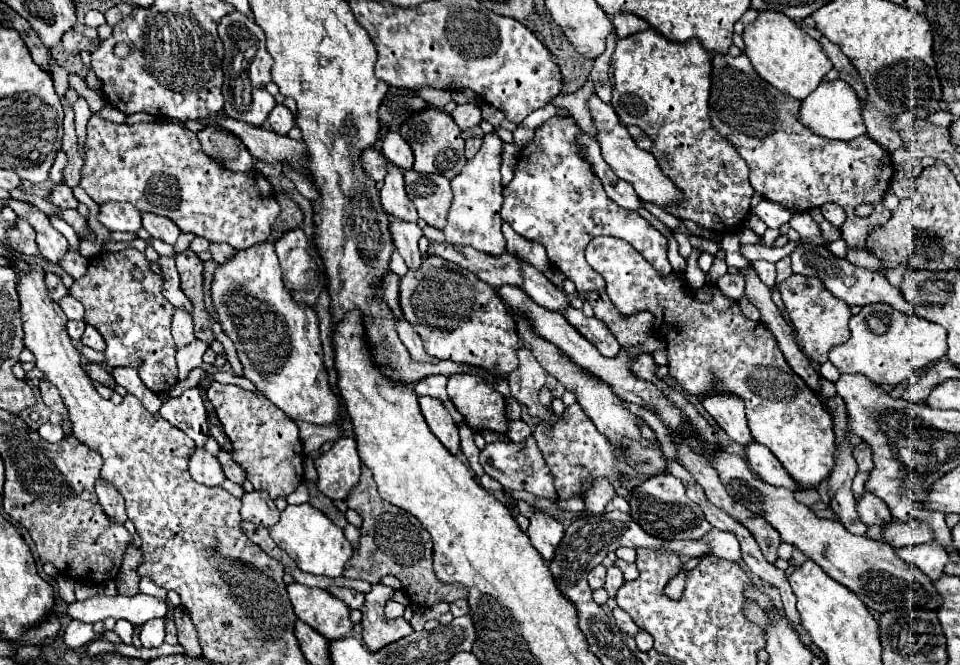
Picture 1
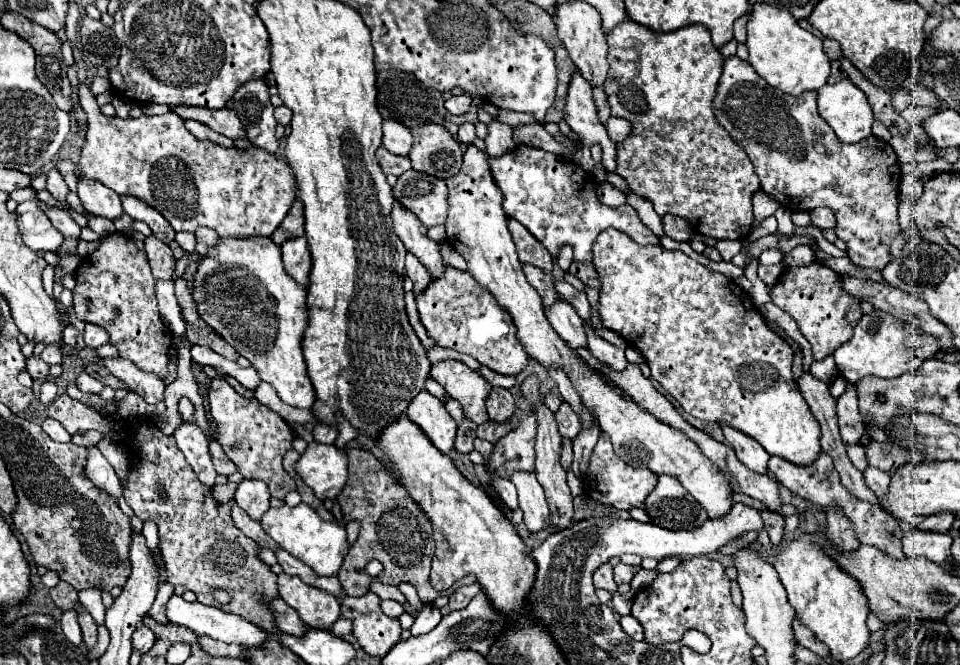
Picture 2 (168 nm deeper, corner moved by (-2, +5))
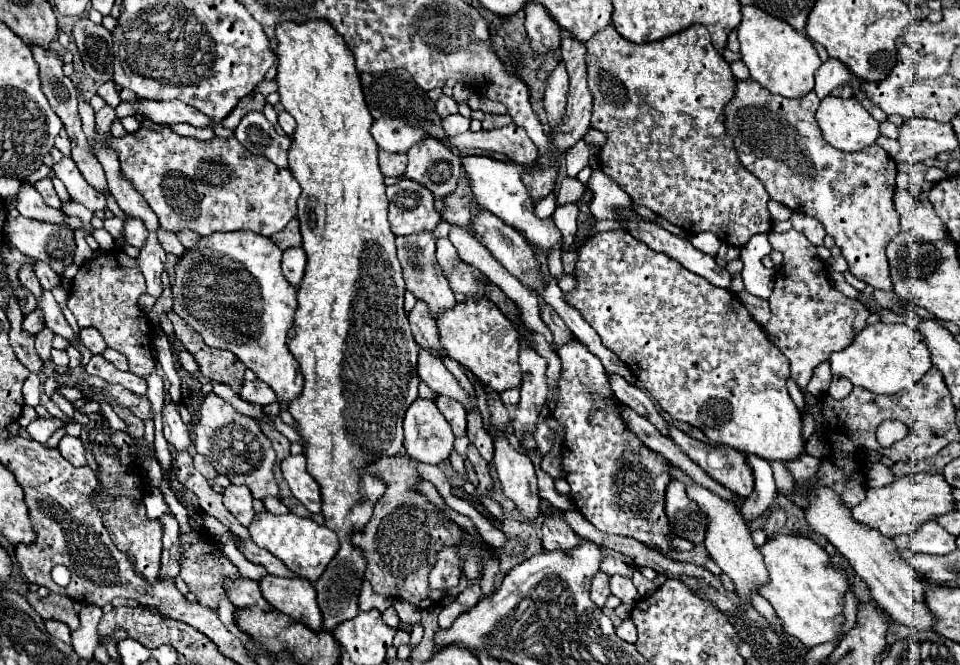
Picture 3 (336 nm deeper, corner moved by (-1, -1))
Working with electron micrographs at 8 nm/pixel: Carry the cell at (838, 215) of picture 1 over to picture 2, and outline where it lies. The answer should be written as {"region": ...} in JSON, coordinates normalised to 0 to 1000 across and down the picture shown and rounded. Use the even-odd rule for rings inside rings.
{"region":[[[850,313],[844,319],[844,325],[846,325],[846,340],[854,346],[871,340],[871,322],[865,313]]]}

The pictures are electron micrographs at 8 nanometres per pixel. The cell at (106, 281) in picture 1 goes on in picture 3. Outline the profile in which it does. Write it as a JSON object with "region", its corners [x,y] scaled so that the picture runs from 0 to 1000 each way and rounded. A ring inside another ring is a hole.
{"region":[[[122,376],[122,379],[114,382],[111,388],[107,388],[107,382],[103,382],[99,388],[95,388],[93,394],[89,394],[82,403],[80,415],[76,418],[76,427],[74,427],[74,436],[72,436],[72,451],[70,451],[70,460],[76,469],[80,487],[101,493],[105,499],[105,505],[109,508],[111,520],[126,529],[134,544],[134,556],[143,565],[153,565],[161,556],[161,538],[159,538],[159,526],[157,526],[159,496],[157,496],[149,466],[143,457],[143,451],[149,439],[151,439],[151,418],[149,418],[149,412],[143,400],[143,391],[134,388],[128,376]]]}

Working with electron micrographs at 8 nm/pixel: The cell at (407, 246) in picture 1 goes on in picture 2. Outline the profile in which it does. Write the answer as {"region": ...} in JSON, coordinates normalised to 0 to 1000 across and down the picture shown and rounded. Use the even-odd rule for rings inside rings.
{"region":[[[425,379],[423,382],[423,415],[427,415],[431,421],[431,442],[440,439],[440,433],[444,433],[444,427],[448,424],[448,409],[438,397],[438,391]]]}

